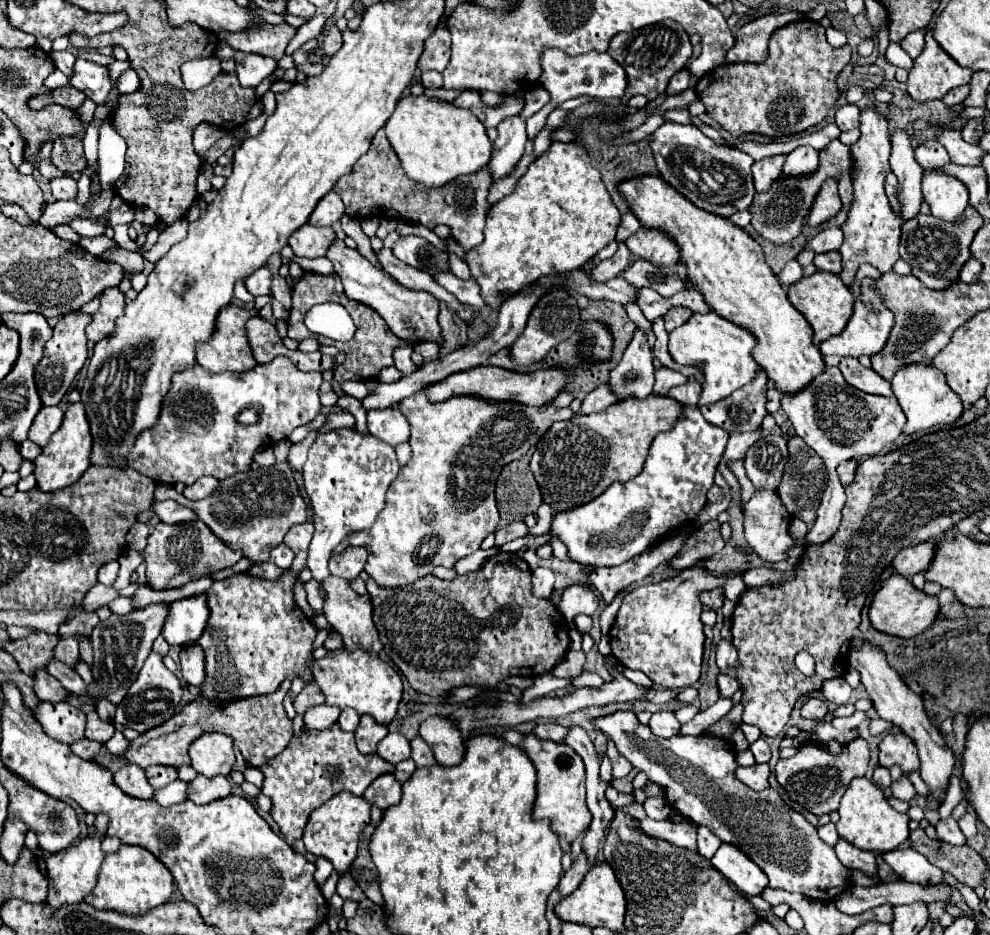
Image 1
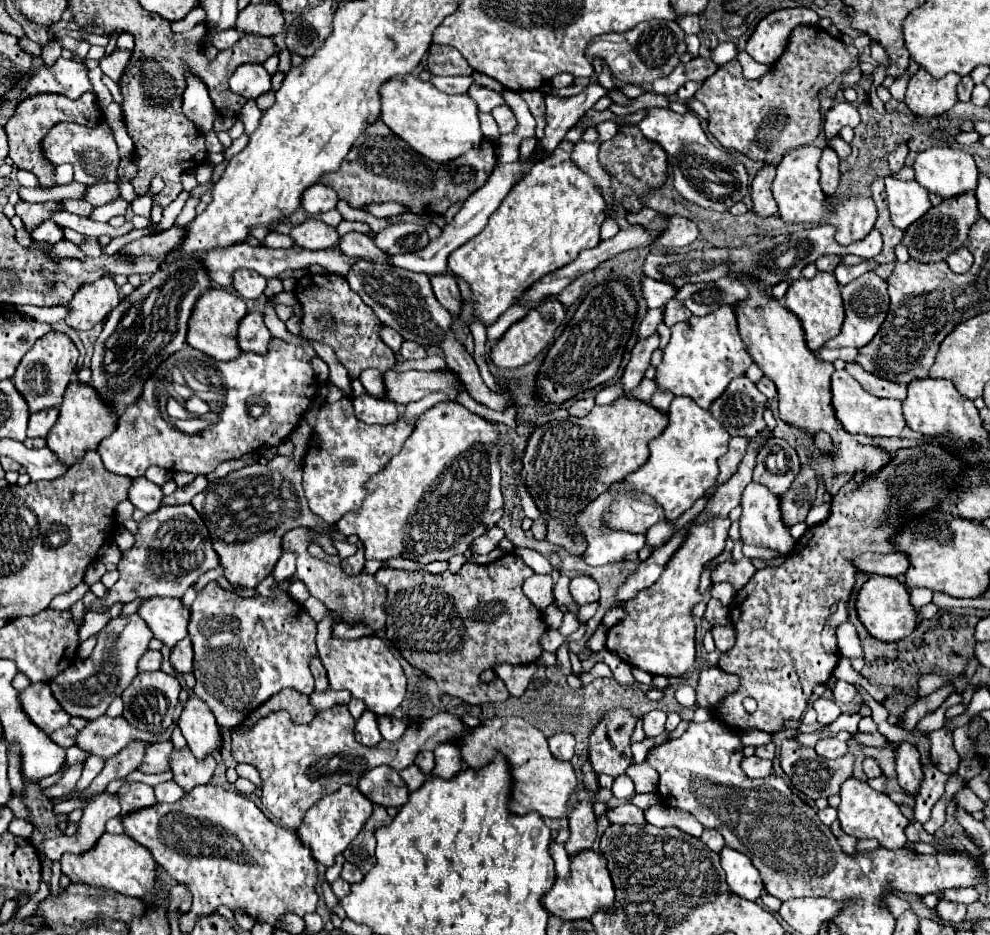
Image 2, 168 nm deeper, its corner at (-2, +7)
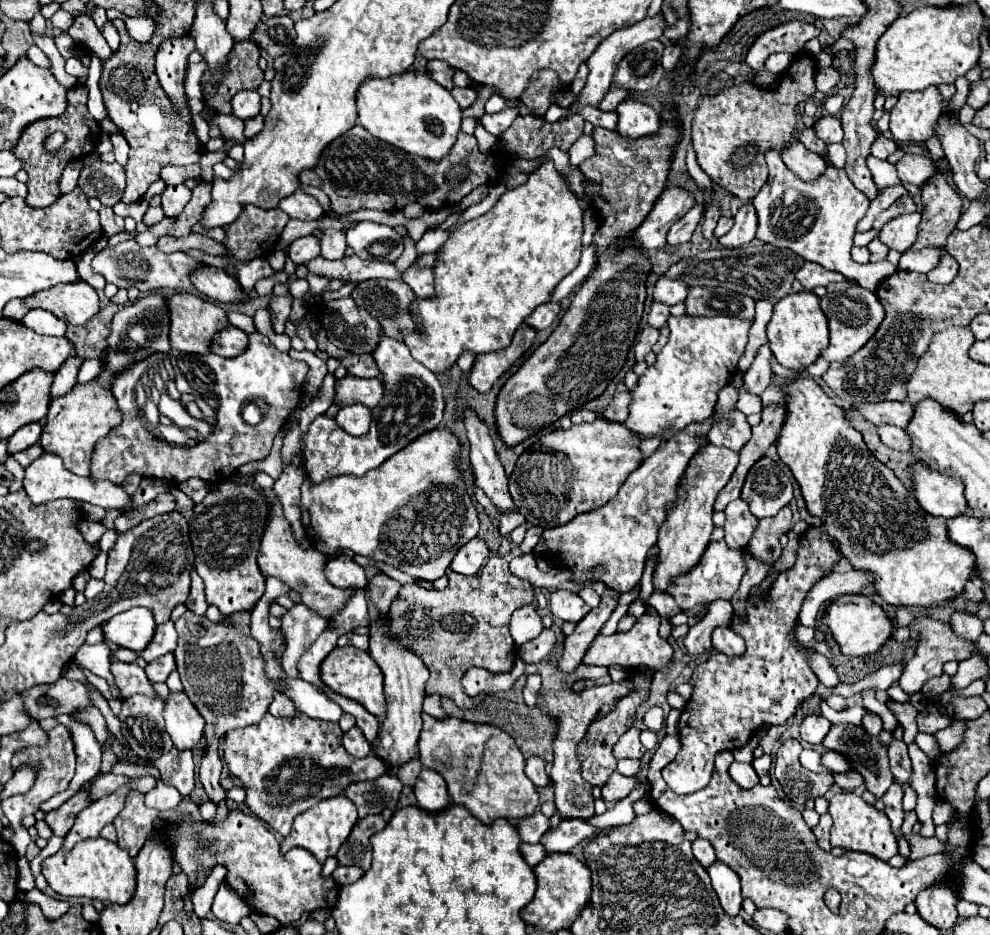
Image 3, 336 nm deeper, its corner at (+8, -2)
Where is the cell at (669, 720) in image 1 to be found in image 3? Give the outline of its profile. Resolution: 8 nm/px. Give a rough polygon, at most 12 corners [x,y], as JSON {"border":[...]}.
{"border":[[630,727],[614,745],[616,759],[642,759],[640,729]]}

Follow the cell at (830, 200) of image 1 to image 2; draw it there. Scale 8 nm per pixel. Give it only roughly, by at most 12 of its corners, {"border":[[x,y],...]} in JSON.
{"border":[[828,146],[818,162],[822,190],[834,194],[840,172],[838,156]]}

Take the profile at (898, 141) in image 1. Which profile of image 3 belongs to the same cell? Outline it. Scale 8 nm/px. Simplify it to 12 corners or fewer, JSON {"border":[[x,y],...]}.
{"border":[[920,211],[892,217],[878,239],[904,253],[916,239]]}

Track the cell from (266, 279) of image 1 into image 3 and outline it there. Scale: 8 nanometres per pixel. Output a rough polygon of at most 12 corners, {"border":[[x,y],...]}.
{"border":[[212,265],[194,273],[194,287],[220,303],[246,295],[234,275]]}

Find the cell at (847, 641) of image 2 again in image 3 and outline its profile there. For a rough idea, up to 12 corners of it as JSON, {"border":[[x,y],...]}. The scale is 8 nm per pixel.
{"border":[[832,571],[806,595],[800,623],[814,629],[816,641],[824,633],[816,625],[820,605],[844,593],[872,587],[870,571]]}

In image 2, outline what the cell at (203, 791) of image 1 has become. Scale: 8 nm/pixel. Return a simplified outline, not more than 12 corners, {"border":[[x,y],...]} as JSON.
{"border":[[190,748],[172,750],[174,780],[188,792],[208,784],[214,756],[196,760]]}

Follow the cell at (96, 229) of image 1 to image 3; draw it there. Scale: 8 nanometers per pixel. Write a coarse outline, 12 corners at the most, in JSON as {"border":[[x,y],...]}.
{"border":[[93,247],[83,253],[77,265],[83,281],[96,290],[103,290],[104,277],[94,272],[91,261],[96,252]]}

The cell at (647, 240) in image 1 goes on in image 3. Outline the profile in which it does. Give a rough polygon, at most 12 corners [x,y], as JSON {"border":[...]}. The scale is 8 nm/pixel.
{"border":[[694,205],[668,231],[668,245],[688,243],[702,205]]}

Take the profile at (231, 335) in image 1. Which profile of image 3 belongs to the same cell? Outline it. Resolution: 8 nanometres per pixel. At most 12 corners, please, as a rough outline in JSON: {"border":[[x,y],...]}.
{"border":[[194,293],[170,297],[170,343],[208,355],[230,325],[222,307]]}

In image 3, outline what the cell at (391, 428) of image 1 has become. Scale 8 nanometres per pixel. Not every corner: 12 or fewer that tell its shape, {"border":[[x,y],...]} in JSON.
{"border":[[348,405],[338,411],[338,425],[360,437],[370,429],[370,409]]}

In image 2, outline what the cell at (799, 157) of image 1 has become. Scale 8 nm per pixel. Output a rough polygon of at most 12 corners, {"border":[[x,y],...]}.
{"border":[[820,148],[790,150],[772,182],[788,224],[830,224],[836,242],[864,240],[870,196],[826,196]]}

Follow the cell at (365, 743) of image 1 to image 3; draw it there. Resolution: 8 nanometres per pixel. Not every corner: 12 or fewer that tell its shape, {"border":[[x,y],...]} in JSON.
{"border":[[358,727],[346,731],[342,743],[352,757],[366,757],[372,745]]}

